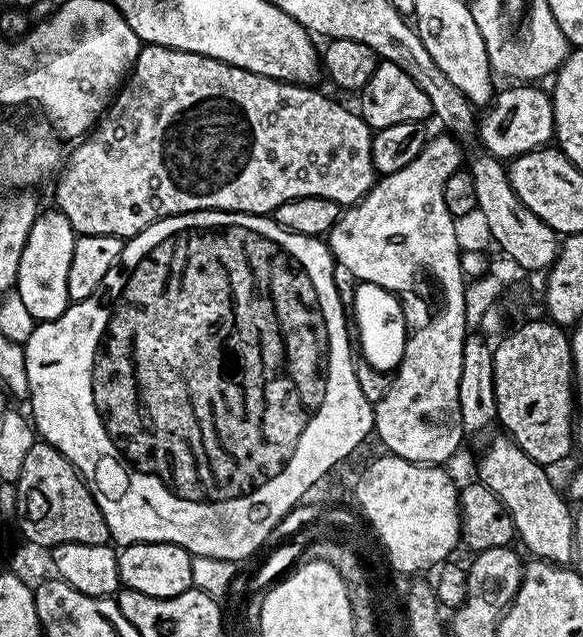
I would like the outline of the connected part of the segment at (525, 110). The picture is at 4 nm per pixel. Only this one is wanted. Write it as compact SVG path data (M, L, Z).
M513 84L510 90L496 95L495 101L480 115L479 142L494 158L512 160L532 150L548 147L554 141L555 116L553 115L553 100L548 89L540 90L537 84Z

